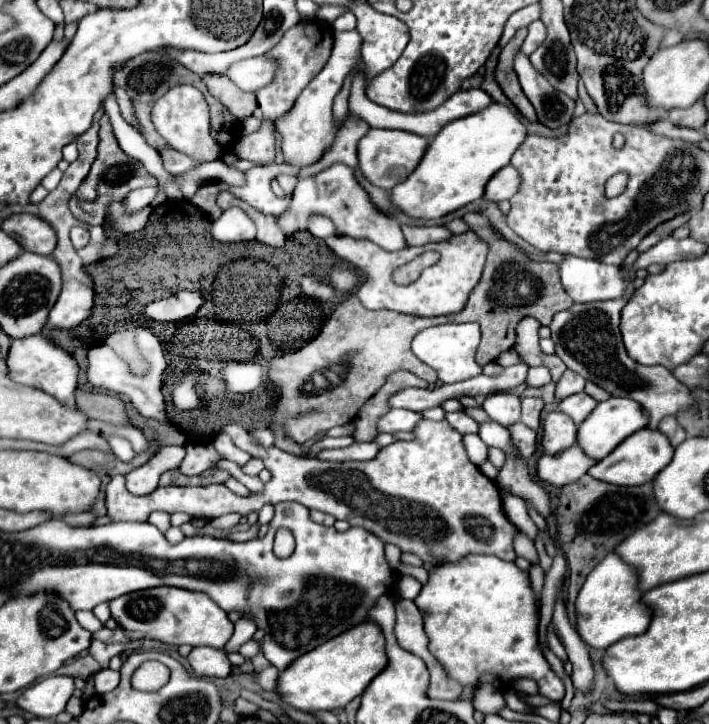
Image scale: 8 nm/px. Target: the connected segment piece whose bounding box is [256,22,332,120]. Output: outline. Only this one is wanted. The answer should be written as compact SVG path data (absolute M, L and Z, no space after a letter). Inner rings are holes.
M310 22L310 24L298 24L298 28L292 28L282 40L280 44L270 52L272 58L276 58L280 62L280 68L274 76L274 80L260 88L256 92L258 104L264 112L266 118L270 120L278 120L280 116L284 116L294 100L298 98L298 94L302 92L302 88L306 88L306 84L322 70L322 66L326 64L328 56L332 50L332 28L322 24L322 22Z

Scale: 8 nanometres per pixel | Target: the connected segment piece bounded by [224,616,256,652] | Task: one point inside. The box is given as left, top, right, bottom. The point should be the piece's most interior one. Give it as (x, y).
(245, 627)

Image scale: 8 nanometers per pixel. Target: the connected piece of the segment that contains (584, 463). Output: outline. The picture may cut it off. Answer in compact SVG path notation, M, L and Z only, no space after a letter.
M574 444L572 448L566 448L560 454L542 456L536 464L536 474L540 482L548 482L552 486L564 486L582 478L594 462L596 460L584 456L584 452Z

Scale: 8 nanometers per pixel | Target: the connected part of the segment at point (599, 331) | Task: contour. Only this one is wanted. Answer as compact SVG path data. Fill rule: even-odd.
M604 300L594 304L574 304L568 310L562 310L554 316L550 330L552 340L556 344L556 354L562 358L564 364L568 364L570 370L586 378L588 382L598 384L606 392L614 396L624 396L630 400L636 400L646 412L648 412L648 426L650 430L656 430L658 422L668 416L676 414L678 410L684 410L692 404L690 388L680 384L674 374L668 368L662 366L644 366L634 360L630 360L622 336L618 330L620 310L624 308L626 300Z

